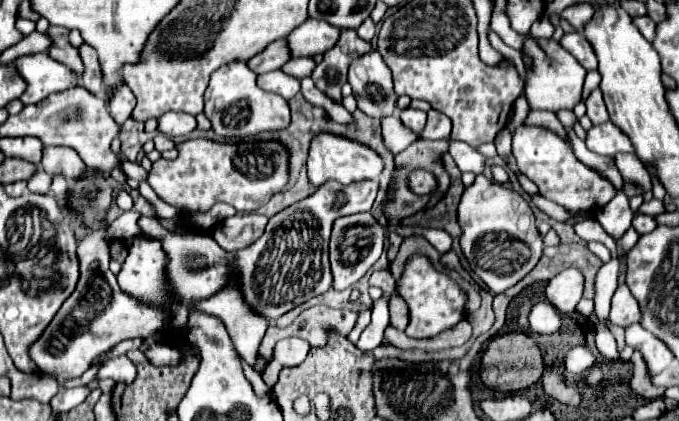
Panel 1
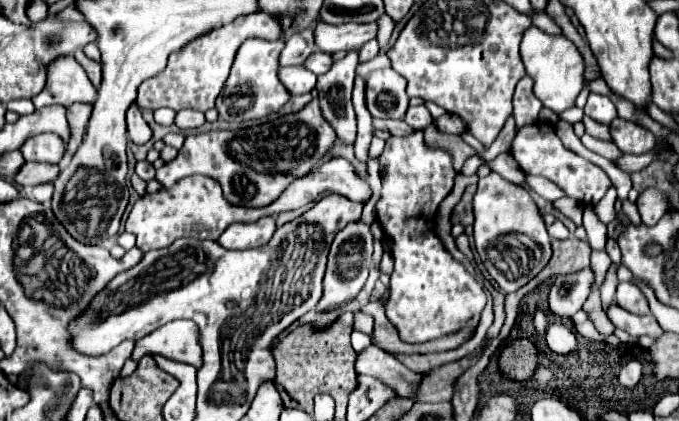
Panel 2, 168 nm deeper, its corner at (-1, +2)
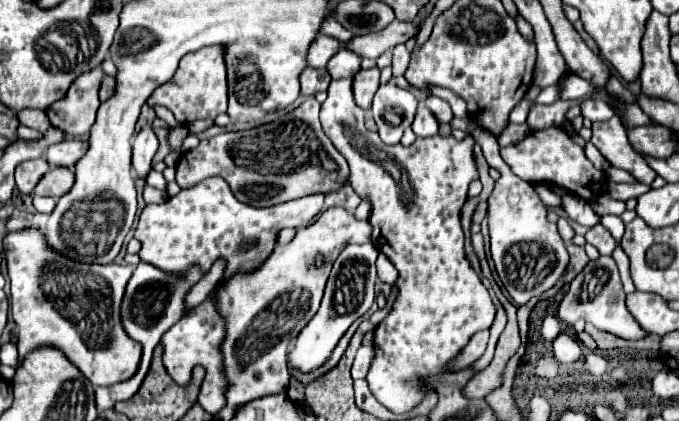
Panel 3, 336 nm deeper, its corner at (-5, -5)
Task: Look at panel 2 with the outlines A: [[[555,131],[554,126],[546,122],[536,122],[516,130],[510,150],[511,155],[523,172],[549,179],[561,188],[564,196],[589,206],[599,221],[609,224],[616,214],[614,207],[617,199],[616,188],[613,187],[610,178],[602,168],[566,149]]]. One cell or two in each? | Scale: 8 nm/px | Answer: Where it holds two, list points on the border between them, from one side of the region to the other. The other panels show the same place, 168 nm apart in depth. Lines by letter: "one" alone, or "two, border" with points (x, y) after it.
A: two, border (611, 184), (602, 198), (588, 205)

